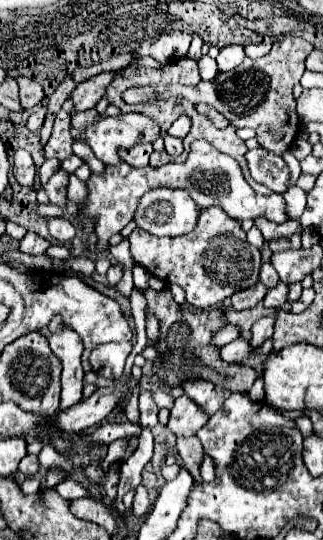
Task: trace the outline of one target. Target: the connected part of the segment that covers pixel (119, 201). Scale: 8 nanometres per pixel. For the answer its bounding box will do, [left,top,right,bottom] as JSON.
[87,140,287,252]

